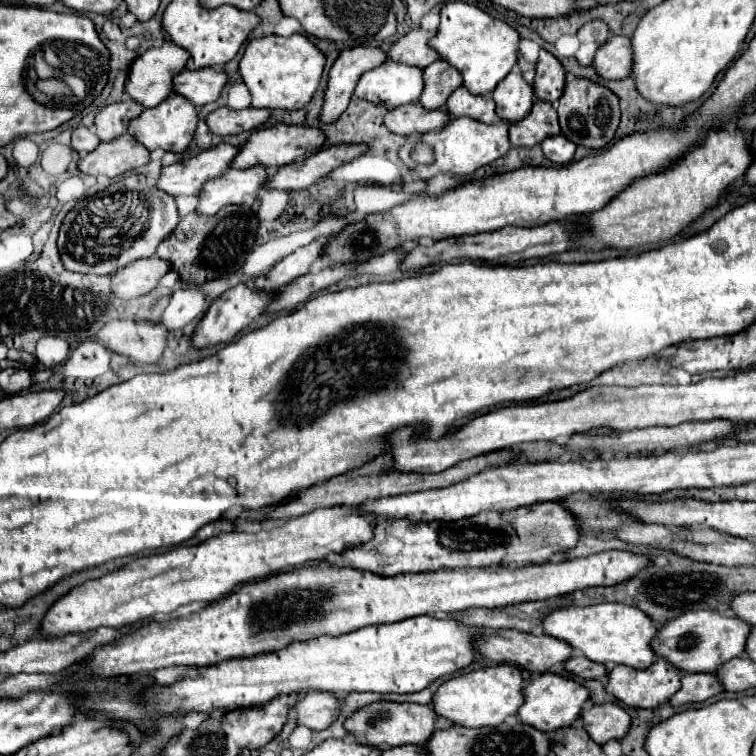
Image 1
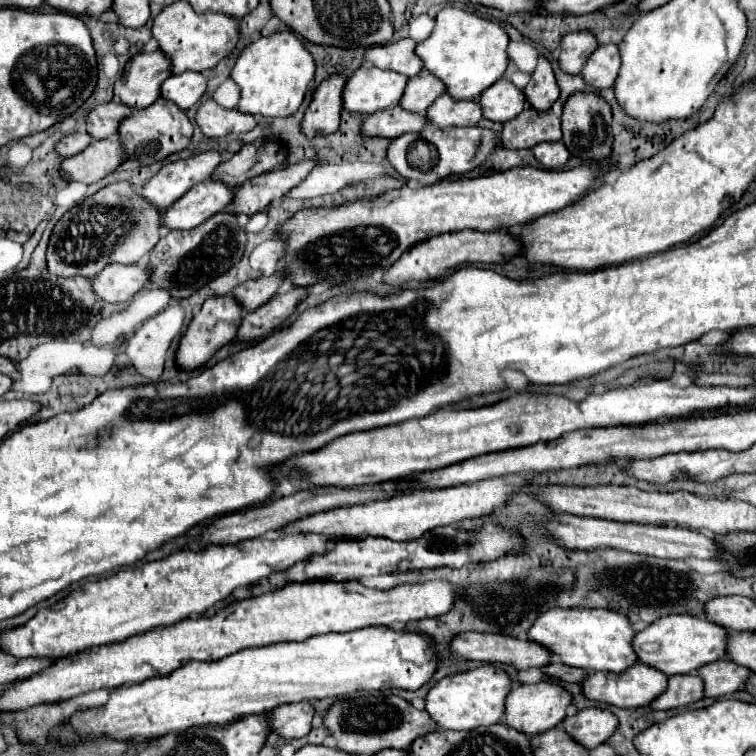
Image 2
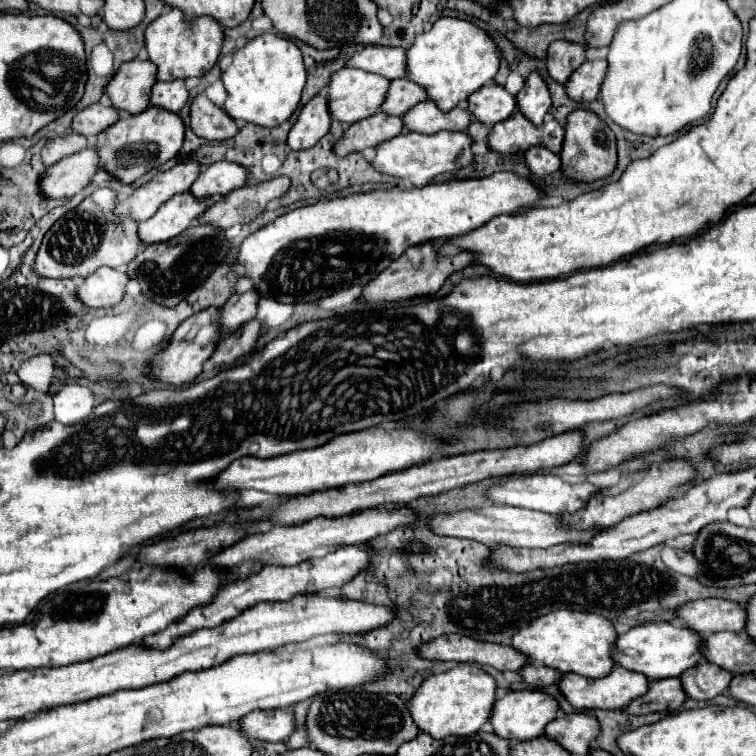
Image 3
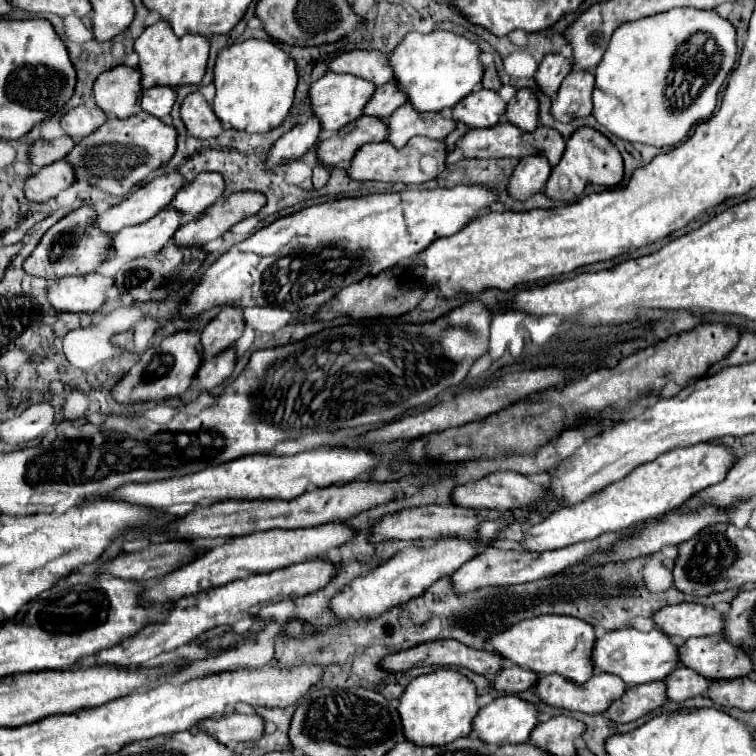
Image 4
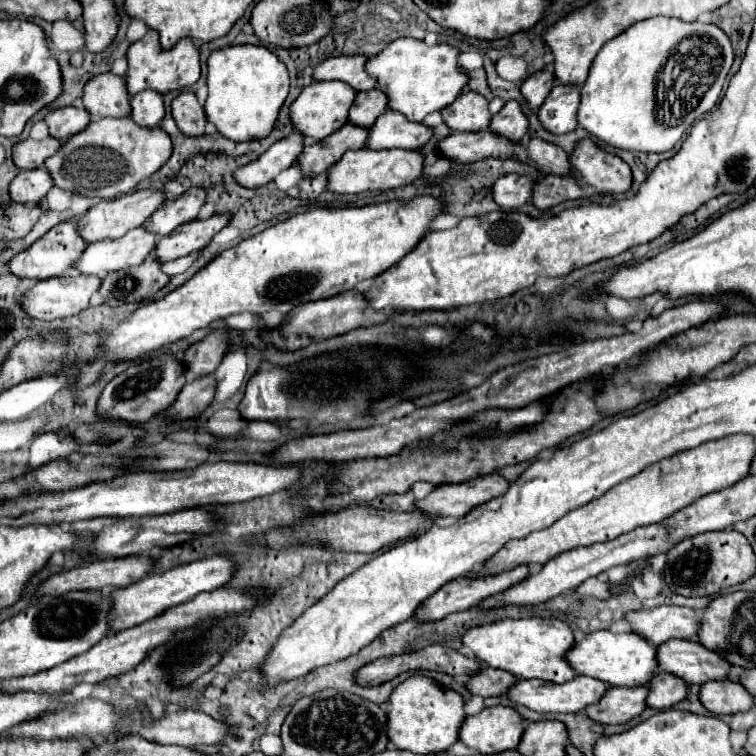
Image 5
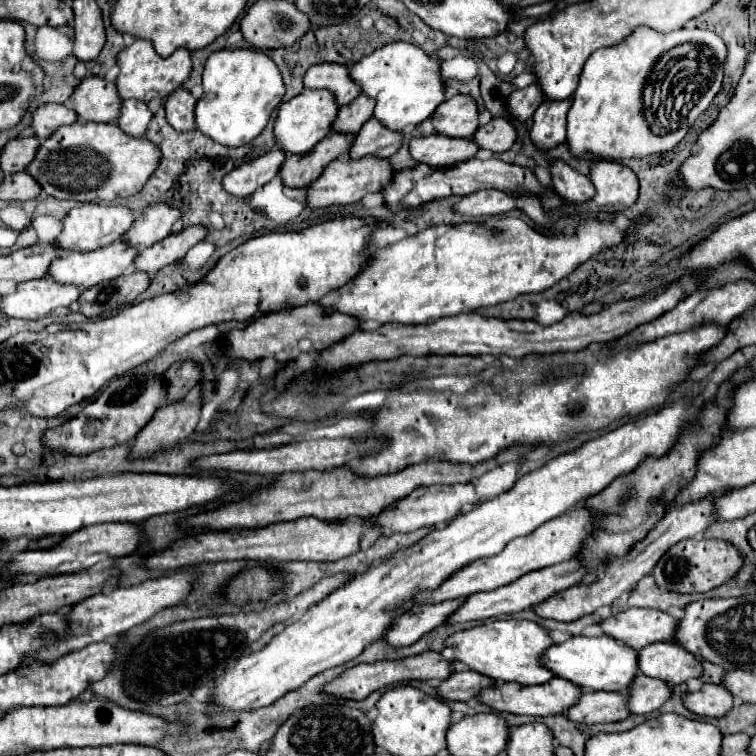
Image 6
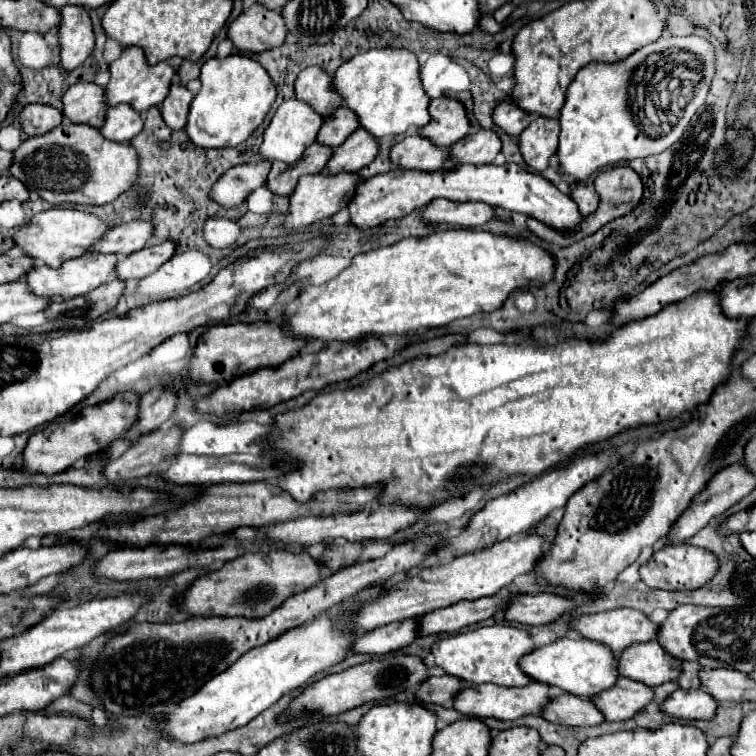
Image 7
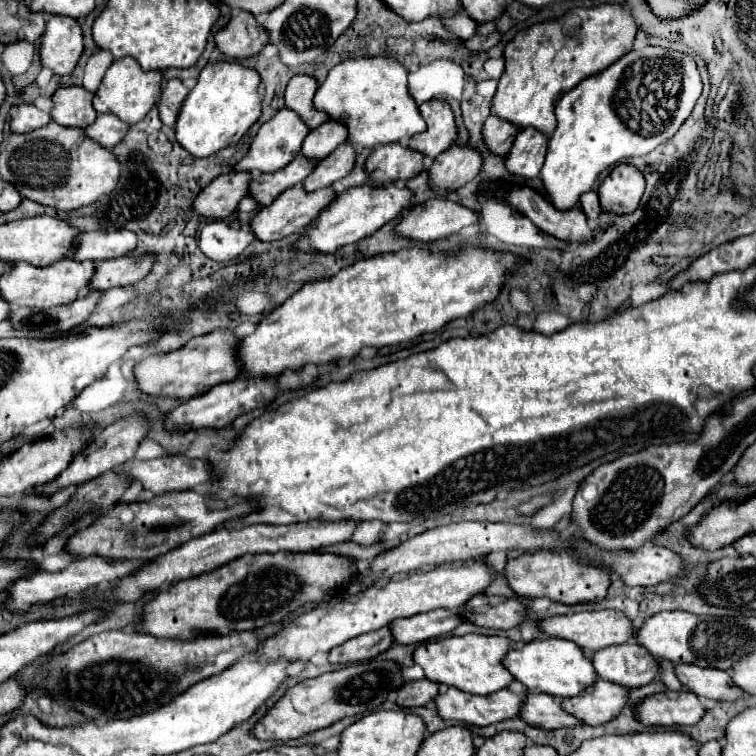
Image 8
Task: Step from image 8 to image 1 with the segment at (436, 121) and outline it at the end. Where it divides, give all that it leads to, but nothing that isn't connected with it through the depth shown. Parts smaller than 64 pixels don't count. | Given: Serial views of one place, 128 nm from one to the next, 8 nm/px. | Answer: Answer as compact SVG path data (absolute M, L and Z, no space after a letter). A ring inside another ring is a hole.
M512 70L492 92L496 102L498 118L508 122L520 122L534 104L534 88L522 76L522 72Z

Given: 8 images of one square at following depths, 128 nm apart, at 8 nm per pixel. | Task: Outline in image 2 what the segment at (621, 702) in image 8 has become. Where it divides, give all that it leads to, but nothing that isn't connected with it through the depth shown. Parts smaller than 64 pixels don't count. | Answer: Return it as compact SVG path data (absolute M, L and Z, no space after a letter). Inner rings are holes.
M716 660L702 666L698 676L704 680L704 696L720 698L742 690L752 672L740 664L732 664L730 660Z

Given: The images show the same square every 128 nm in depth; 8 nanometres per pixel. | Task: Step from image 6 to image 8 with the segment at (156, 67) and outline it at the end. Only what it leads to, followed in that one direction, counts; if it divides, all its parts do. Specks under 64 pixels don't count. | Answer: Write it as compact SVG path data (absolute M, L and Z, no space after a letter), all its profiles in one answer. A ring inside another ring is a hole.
M124 56L124 60L114 60L112 66L106 70L106 76L94 96L94 108L96 112L112 112L120 120L128 124L140 122L150 108L158 102L162 94L162 72L144 72L132 56Z

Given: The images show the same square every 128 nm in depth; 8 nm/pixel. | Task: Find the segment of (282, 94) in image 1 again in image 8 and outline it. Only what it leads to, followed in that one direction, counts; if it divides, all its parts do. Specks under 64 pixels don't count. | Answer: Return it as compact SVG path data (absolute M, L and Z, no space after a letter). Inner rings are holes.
M234 60L206 64L200 72L198 84L190 90L180 108L176 140L198 158L210 156L226 146L236 146L262 114L264 98L258 90L260 82L260 74L254 68L246 68Z

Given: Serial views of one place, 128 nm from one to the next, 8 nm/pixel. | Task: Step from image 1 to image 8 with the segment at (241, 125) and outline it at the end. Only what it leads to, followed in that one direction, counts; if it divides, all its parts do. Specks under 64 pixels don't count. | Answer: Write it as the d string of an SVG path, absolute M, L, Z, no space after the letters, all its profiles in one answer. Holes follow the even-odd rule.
M168 80L164 90L162 90L162 96L158 100L158 110L160 110L160 120L166 124L166 126L174 126L176 120L178 120L178 114L180 114L180 108L188 96L188 88L180 82L180 80Z

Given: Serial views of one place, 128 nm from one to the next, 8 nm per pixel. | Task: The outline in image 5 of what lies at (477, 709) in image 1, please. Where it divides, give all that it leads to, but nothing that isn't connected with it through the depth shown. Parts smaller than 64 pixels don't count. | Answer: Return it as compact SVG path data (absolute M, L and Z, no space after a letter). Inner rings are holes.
M414 674L398 684L390 696L388 738L396 748L410 750L414 754L448 750L458 740L460 724L464 722L464 718L464 698L456 690L444 688L430 676Z

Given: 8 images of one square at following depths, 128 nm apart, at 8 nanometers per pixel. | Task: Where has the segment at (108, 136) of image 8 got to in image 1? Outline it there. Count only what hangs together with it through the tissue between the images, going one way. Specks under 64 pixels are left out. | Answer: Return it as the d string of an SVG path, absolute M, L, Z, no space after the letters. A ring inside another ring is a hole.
M184 68L174 78L174 90L192 100L192 104L196 106L218 100L226 84L228 84L228 74L224 70L218 72L214 68L200 68L200 70Z

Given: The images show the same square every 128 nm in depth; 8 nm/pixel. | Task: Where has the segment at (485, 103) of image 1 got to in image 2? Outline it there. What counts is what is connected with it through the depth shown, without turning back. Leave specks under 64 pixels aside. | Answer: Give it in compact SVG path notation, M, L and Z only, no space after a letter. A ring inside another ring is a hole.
M442 94L440 100L426 110L426 118L438 128L476 126L482 120L482 112L476 100L452 100L452 96Z

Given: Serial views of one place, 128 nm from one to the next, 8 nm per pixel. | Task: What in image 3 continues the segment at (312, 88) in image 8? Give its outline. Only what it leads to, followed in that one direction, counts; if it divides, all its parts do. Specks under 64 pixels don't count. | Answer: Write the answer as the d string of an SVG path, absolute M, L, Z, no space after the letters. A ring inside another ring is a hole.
M364 46L348 60L348 66L386 76L390 80L406 78L406 50L396 46Z

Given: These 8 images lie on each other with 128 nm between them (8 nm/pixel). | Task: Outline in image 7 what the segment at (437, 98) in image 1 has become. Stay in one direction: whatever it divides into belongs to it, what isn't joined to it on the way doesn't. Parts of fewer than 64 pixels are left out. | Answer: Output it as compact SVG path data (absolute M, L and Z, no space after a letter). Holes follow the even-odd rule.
M340 106L332 116L324 120L318 134L318 142L330 148L338 148L358 126L360 120L356 120L356 114L350 108Z

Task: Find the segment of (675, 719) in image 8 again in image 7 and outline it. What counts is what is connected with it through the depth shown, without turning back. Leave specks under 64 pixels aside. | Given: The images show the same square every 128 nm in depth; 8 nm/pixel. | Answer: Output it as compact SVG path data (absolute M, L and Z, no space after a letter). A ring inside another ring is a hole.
M678 688L672 696L666 698L662 710L670 716L684 720L710 720L716 716L718 702L700 688L698 690Z

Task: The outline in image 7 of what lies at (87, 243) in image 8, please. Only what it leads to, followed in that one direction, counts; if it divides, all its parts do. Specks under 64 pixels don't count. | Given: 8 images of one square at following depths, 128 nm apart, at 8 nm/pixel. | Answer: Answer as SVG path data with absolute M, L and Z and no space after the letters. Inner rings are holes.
M132 220L128 224L120 224L108 230L102 240L98 240L92 250L104 254L132 254L146 246L146 242L154 236L154 224L150 220Z

